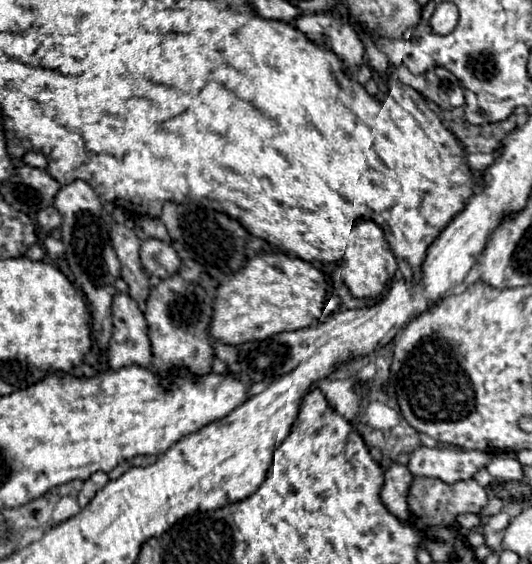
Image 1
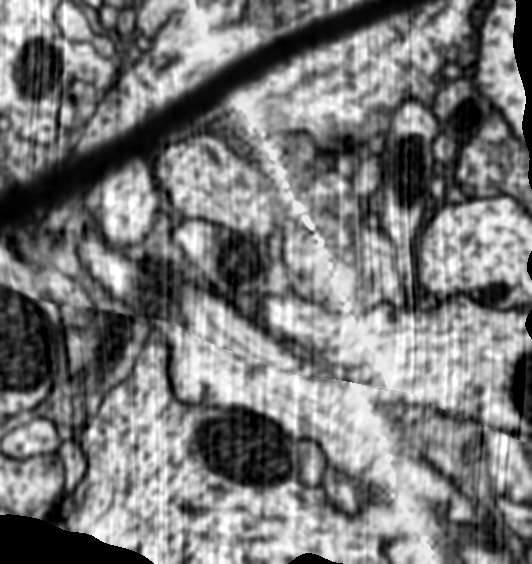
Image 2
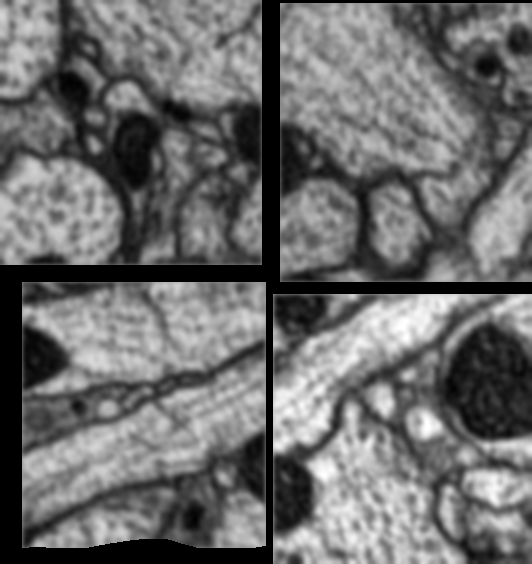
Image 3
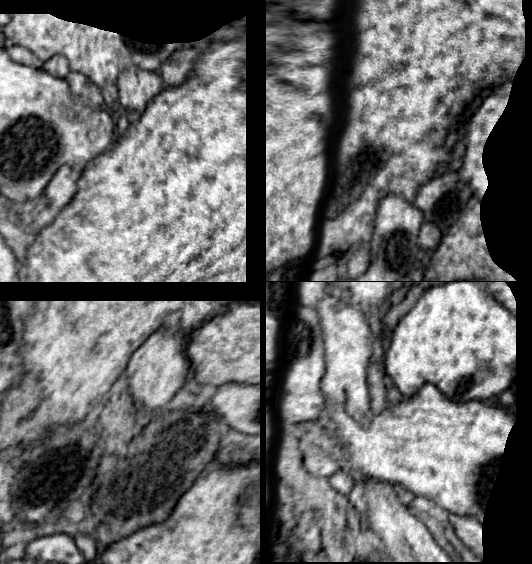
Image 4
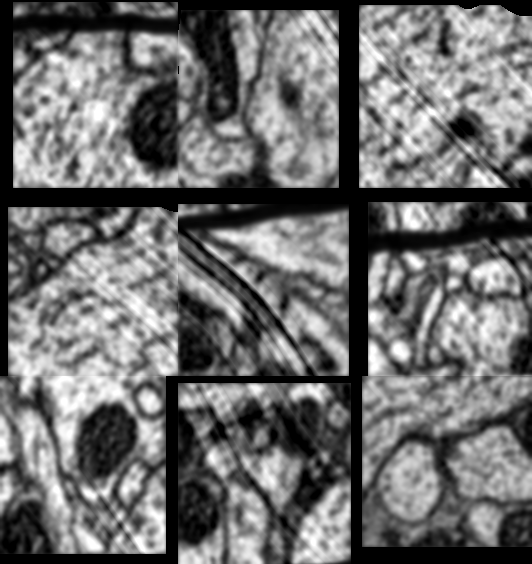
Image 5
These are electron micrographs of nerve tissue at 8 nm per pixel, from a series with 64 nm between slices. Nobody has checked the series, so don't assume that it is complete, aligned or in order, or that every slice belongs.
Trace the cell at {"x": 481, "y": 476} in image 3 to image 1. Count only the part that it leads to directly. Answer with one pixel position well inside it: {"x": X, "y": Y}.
{"x": 450, "y": 466}

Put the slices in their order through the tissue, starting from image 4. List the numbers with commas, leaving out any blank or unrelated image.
4, 5, 2, 1, 3

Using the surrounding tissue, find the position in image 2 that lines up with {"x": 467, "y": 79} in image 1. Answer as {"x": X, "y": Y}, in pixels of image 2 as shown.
{"x": 51, "y": 87}

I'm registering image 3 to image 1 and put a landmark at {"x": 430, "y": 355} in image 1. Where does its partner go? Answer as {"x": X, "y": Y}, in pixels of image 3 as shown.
{"x": 490, "y": 354}

